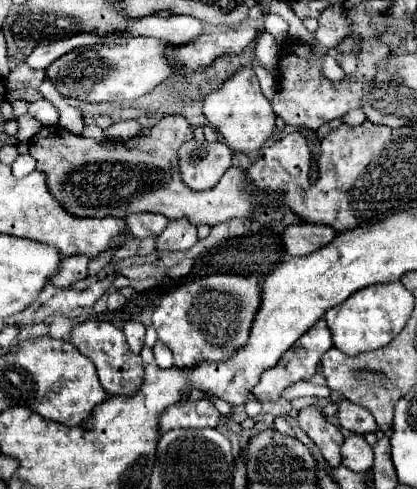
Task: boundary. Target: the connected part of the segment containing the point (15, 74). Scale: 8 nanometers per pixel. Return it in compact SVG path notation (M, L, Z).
M26 62L18 64L6 78L6 84L10 88L38 88L44 80L46 72L44 70L34 70Z

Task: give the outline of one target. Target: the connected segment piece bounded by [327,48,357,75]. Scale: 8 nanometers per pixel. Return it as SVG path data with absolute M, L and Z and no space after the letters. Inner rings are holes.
M331 48L327 53L336 60L346 75L351 75L357 70L357 60L354 56L342 55L336 48Z

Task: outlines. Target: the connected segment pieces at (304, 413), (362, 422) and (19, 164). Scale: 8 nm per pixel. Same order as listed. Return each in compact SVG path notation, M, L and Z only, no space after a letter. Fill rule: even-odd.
M314 406L300 410L298 424L308 434L308 438L320 448L324 460L330 466L338 466L340 464L340 444L344 442L340 428L332 426L320 414L320 408L314 408Z
M342 400L338 402L338 422L342 428L354 432L354 434L368 434L368 432L376 432L376 420L374 416L368 412L368 408L352 404L350 400Z
M18 154L16 156L16 164L12 164L10 168L12 168L12 174L16 178L24 178L36 168L36 160L30 154Z

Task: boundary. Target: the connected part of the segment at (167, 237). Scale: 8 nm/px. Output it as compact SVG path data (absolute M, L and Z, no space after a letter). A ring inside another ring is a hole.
M184 220L170 222L168 228L156 238L156 250L158 252L176 252L176 250L188 250L198 242L196 228L190 224L184 224Z

